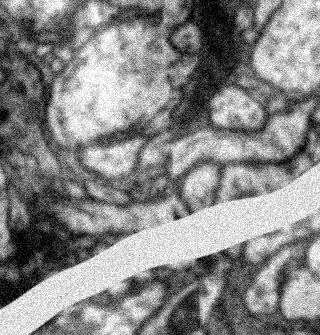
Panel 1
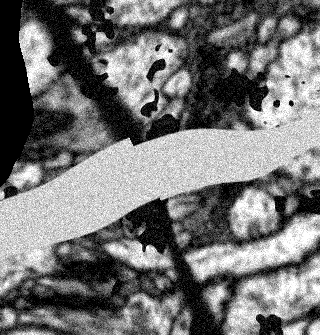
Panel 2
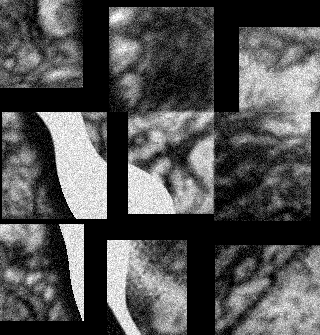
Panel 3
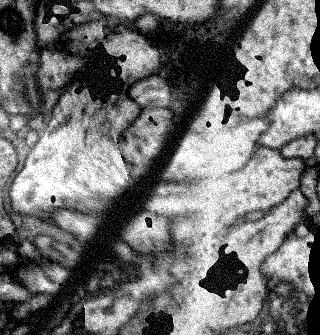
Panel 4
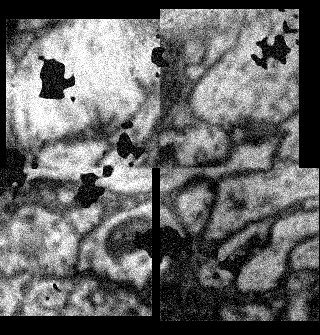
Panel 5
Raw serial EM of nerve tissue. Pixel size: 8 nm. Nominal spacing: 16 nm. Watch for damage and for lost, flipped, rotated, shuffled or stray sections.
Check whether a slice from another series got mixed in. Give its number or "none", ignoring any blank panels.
none

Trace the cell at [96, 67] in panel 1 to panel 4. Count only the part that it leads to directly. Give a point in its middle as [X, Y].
[86, 141]

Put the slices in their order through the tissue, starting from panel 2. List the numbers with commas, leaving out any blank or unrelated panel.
2, 5, 1, 3, 4

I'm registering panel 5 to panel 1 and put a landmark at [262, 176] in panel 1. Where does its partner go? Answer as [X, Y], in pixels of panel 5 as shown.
[251, 185]

